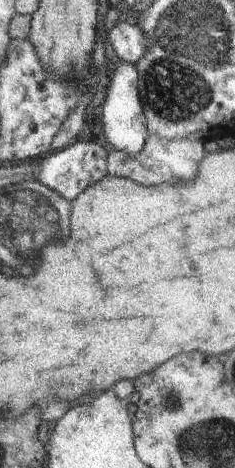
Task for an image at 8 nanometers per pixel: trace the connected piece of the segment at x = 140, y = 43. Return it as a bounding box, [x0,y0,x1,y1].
[108,20,147,64]

